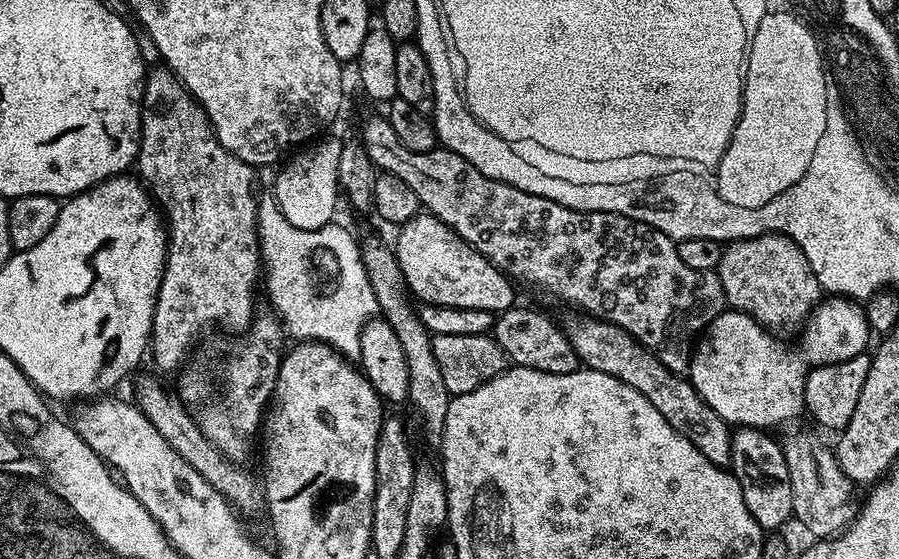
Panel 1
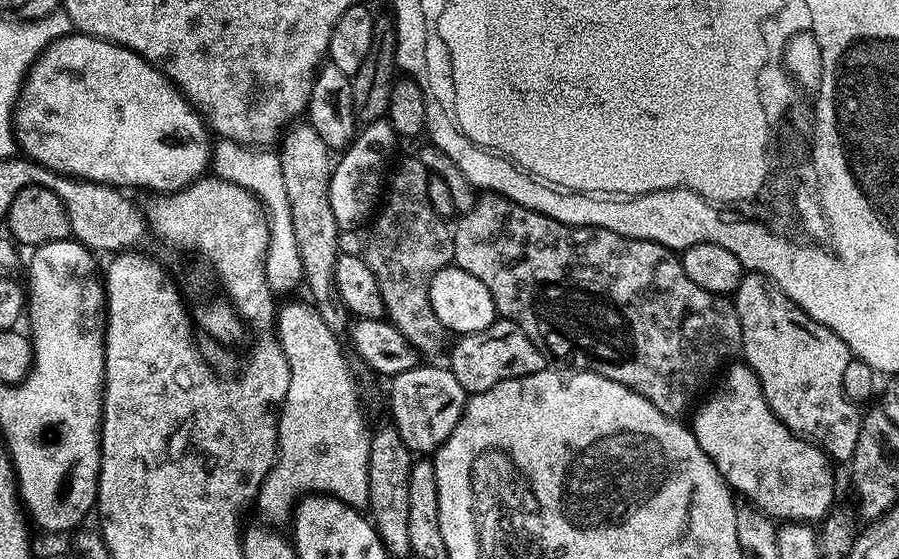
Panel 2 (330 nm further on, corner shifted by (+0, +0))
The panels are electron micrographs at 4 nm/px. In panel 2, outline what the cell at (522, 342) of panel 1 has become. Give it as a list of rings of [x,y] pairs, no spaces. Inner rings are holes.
[[[498,318],[490,326],[486,326],[486,330],[469,332],[457,340],[460,341],[452,348],[450,367],[465,393],[485,392],[498,386],[498,382],[545,371],[545,353],[538,346],[534,346],[534,342],[515,320]]]

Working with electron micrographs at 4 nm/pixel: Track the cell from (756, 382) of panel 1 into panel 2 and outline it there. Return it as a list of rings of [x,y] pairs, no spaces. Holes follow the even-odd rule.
[[[739,363],[729,366],[716,393],[697,410],[696,417],[690,420],[692,433],[696,435],[704,453],[715,462],[716,469],[724,473],[729,485],[738,492],[749,492],[763,511],[776,516],[780,514],[784,516],[782,518],[799,518],[804,522],[819,521],[829,513],[832,497],[838,492],[837,487],[829,487],[828,464],[815,448],[808,448],[808,445],[792,439],[775,422],[775,414],[766,402],[756,372],[747,363]]]

